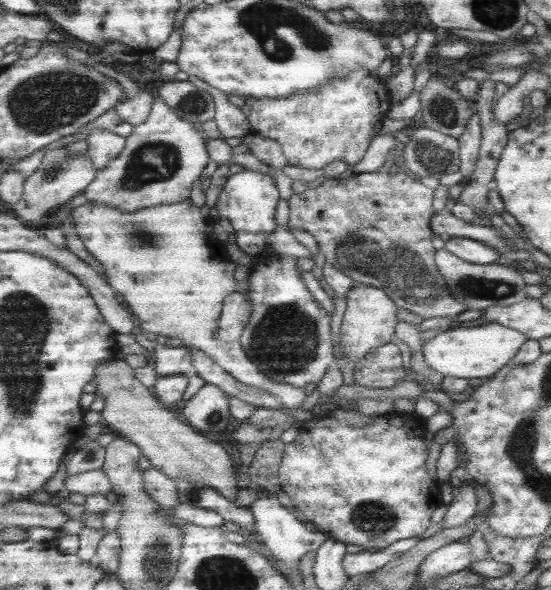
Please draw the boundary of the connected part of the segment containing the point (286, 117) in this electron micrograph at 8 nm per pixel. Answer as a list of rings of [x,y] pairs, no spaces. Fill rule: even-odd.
[[[368,69],[348,72],[319,90],[298,93],[284,101],[248,99],[246,103],[243,108],[249,115],[254,132],[278,141],[284,148],[289,164],[304,169],[325,169],[337,159],[344,160],[349,166],[358,163],[367,153],[370,139],[373,139],[374,123],[378,123],[380,117],[390,109],[390,105],[393,105],[390,103],[388,89],[382,83],[374,81],[368,75]]]

